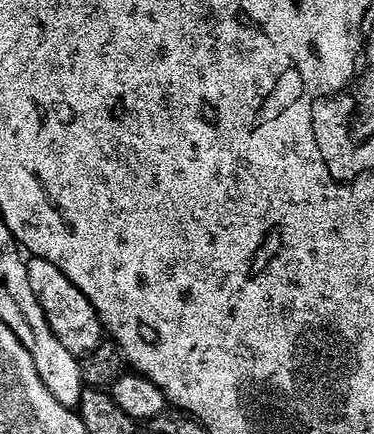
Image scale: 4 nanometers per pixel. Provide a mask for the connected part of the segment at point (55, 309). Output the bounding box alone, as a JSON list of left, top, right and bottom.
[27,257,102,358]

